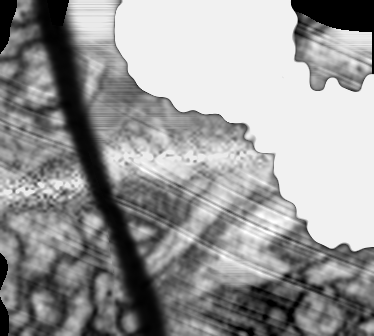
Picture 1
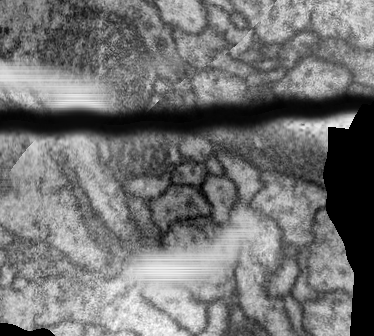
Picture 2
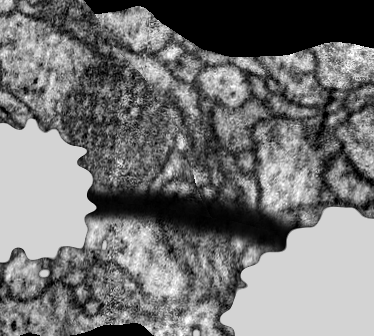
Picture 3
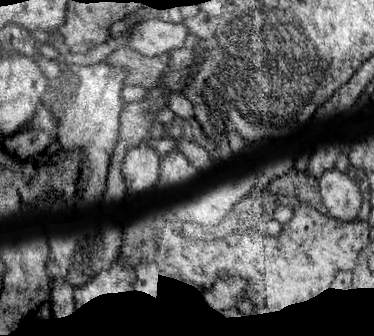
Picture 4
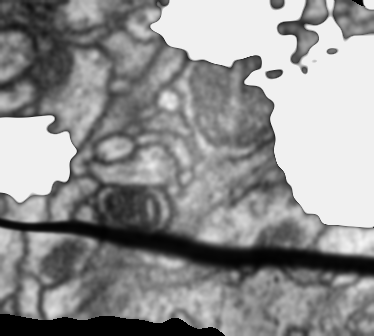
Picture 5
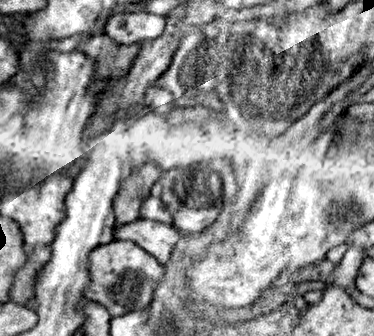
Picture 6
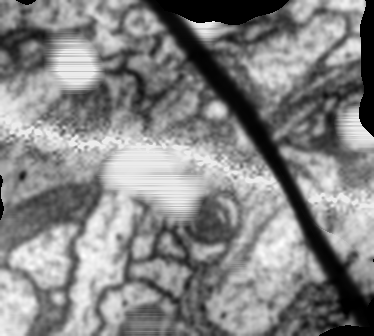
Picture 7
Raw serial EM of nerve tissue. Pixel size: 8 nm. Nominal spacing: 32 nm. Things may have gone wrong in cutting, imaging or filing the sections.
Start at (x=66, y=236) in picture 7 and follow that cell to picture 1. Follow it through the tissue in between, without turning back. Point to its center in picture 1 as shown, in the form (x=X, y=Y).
(x=49, y=237)

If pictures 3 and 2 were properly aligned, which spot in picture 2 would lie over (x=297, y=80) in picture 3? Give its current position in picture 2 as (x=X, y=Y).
(x=258, y=10)

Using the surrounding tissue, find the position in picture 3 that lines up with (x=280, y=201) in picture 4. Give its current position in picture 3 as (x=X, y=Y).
(x=87, y=278)

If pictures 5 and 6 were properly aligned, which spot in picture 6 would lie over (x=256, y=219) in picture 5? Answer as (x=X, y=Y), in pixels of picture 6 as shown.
(x=321, y=191)

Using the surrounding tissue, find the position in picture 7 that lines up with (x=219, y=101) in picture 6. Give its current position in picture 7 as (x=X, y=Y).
(x=229, y=129)

